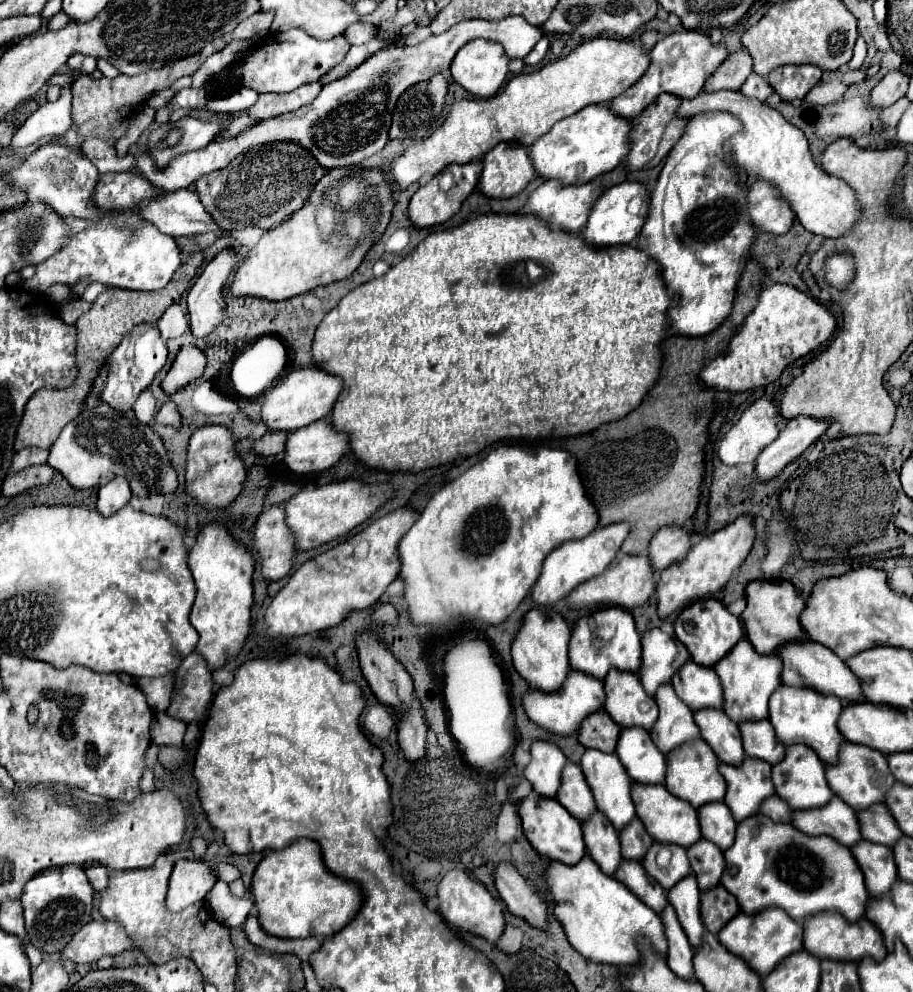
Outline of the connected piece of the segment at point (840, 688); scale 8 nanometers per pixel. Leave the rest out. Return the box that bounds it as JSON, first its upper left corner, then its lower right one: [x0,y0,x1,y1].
[779,639,865,703]

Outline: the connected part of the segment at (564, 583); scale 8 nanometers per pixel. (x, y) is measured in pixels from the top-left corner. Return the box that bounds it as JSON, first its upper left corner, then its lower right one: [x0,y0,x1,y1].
[533,521,629,607]

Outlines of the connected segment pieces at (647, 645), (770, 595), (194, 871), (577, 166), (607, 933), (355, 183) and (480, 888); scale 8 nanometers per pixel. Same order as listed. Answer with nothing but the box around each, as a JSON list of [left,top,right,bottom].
[[639,627,689,697],[741,581,805,653],[167,859,217,911],[531,103,631,185],[543,855,667,965],[231,169,393,301],[437,869,505,943]]

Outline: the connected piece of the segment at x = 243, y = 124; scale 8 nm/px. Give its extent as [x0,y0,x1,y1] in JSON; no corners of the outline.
[223,115,257,135]

